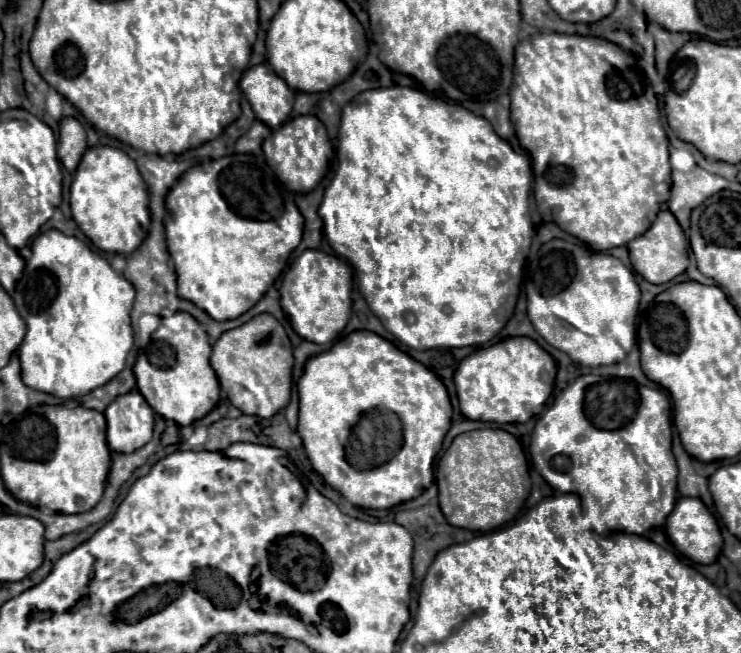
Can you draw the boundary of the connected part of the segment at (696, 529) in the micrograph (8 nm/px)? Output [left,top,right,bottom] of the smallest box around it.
[666,497,722,565]

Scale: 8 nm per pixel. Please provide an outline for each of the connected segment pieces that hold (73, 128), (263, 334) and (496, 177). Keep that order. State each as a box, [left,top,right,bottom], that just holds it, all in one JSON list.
[[58,117,86,173],[210,313,292,417],[318,85,535,351]]

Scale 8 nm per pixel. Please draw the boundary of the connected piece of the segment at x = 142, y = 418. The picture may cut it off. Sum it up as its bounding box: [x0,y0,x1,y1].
[104,391,154,453]

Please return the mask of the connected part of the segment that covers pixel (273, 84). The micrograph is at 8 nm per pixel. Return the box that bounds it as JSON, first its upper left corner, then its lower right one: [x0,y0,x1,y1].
[240,63,296,129]

